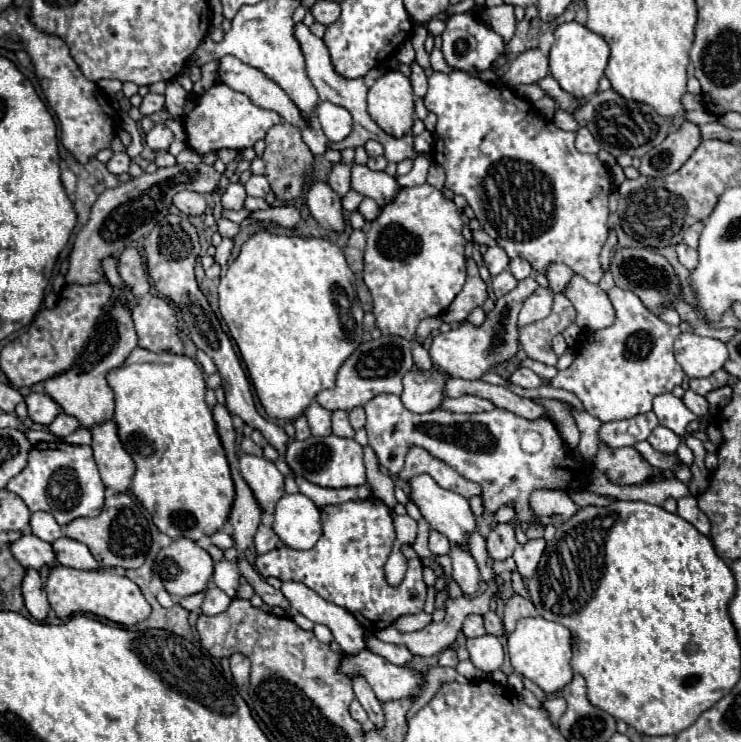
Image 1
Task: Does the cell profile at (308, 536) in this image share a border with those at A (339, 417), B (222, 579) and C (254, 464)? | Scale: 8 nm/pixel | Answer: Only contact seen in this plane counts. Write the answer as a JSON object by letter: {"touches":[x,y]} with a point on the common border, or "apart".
{"A":"apart","B":"apart","C":{"touches":[277,503]}}

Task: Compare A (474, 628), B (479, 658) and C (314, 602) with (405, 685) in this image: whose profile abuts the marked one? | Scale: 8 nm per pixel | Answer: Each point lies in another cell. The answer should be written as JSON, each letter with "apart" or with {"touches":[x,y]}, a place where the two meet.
{"A":"apart","B":"apart","C":{"touches":[353,655]}}

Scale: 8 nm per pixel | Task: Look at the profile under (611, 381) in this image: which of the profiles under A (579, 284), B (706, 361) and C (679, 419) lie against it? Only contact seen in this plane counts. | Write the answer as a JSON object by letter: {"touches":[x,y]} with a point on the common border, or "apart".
{"A":{"touches":[615,316]},"B":{"touches":[675,357]},"C":{"touches":[658,396]}}

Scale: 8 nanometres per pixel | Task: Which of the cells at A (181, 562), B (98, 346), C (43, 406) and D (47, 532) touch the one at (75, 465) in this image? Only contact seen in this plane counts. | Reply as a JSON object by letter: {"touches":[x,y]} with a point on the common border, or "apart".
{"A":"apart","B":"apart","C":"apart","D":{"touches":[49,514]}}

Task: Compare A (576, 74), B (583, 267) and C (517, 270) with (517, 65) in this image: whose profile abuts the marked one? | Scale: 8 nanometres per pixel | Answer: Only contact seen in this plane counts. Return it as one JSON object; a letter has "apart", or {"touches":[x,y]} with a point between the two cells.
{"A":{"touches":[548,64]},"B":{"touches":[504,85]},"C":"apart"}

